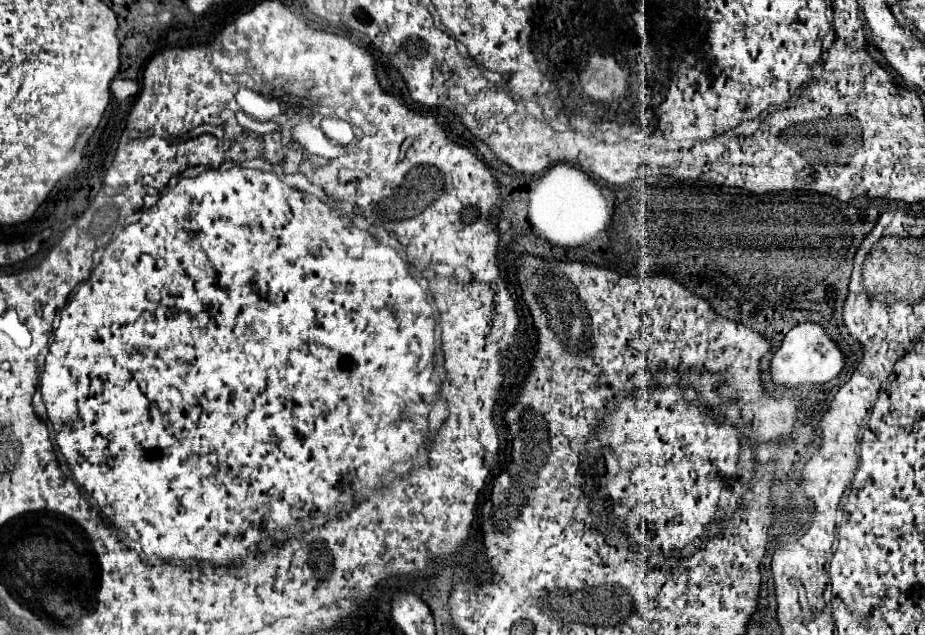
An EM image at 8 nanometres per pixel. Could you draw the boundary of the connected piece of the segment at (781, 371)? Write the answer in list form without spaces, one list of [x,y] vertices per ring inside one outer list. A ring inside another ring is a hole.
[[[803,322],[797,324],[793,330],[789,330],[785,340],[781,342],[781,348],[775,352],[771,360],[771,378],[787,386],[817,384],[833,380],[843,370],[843,366],[845,366],[845,354],[827,336],[825,328],[821,328],[817,322]]]

